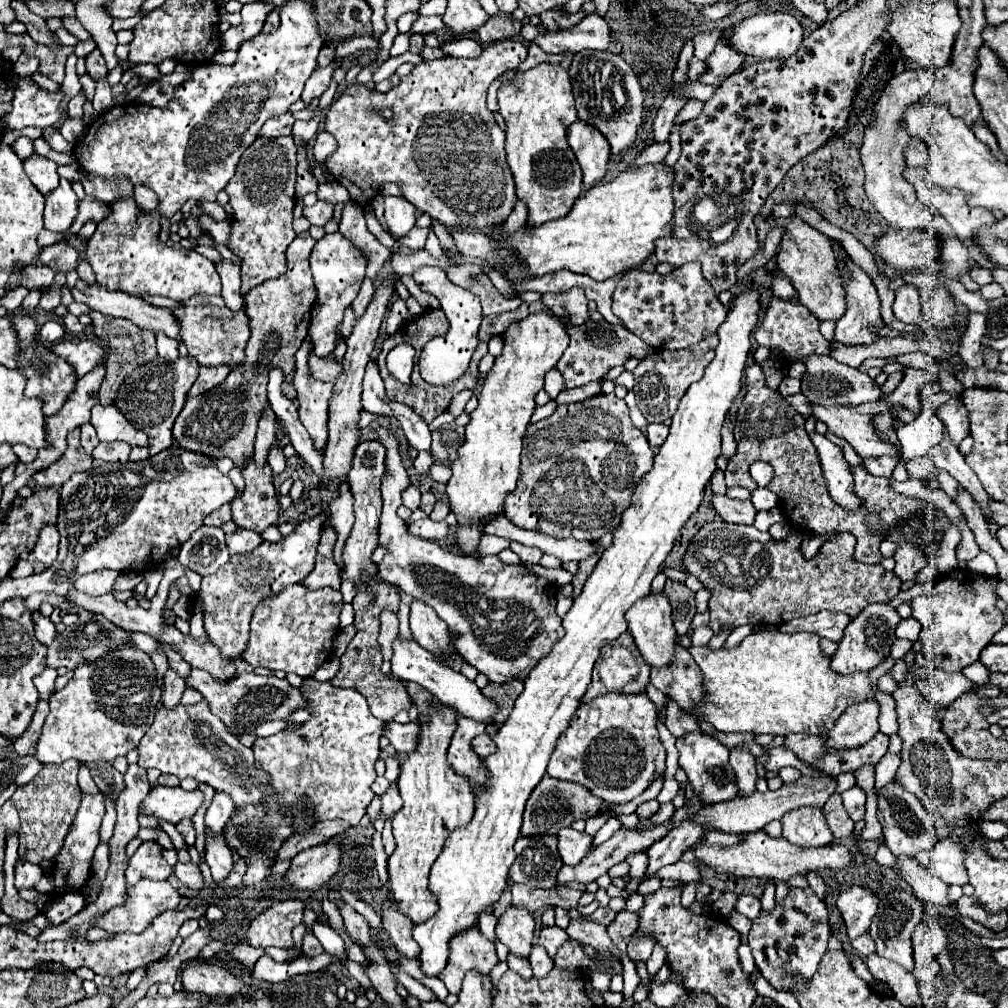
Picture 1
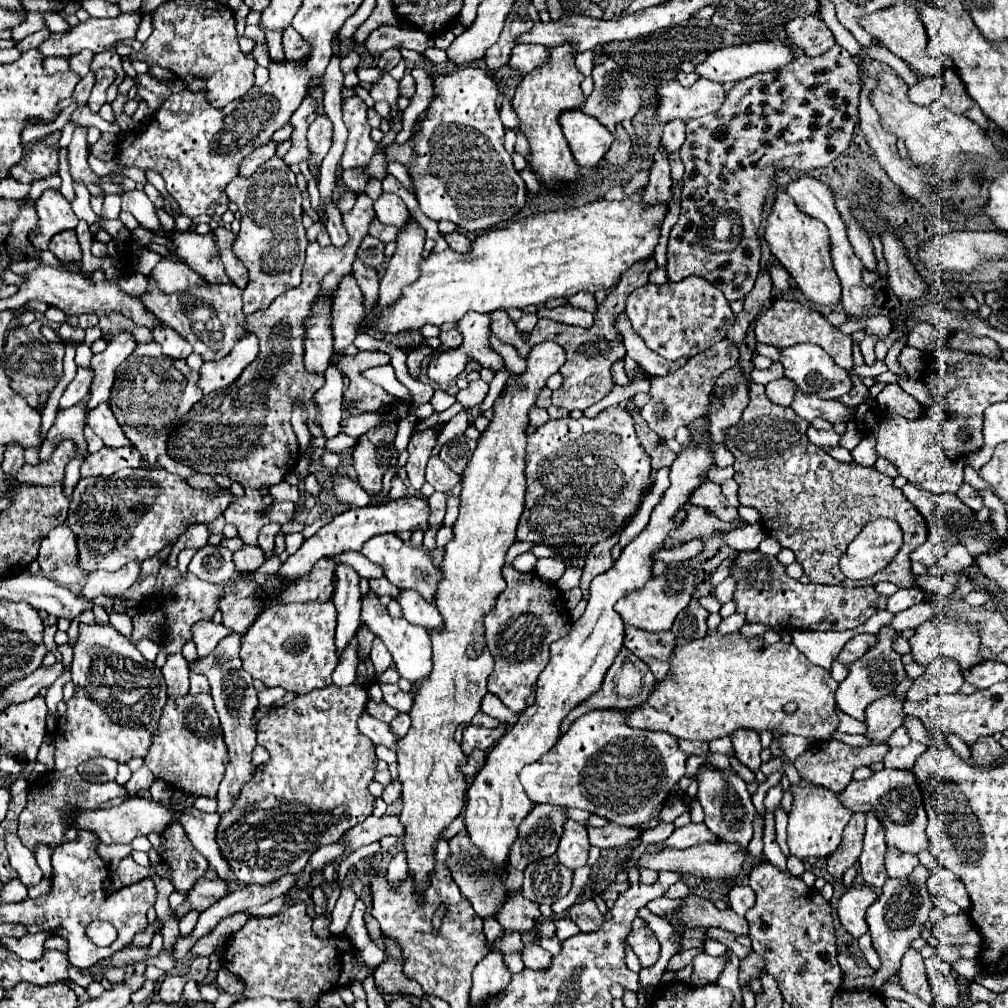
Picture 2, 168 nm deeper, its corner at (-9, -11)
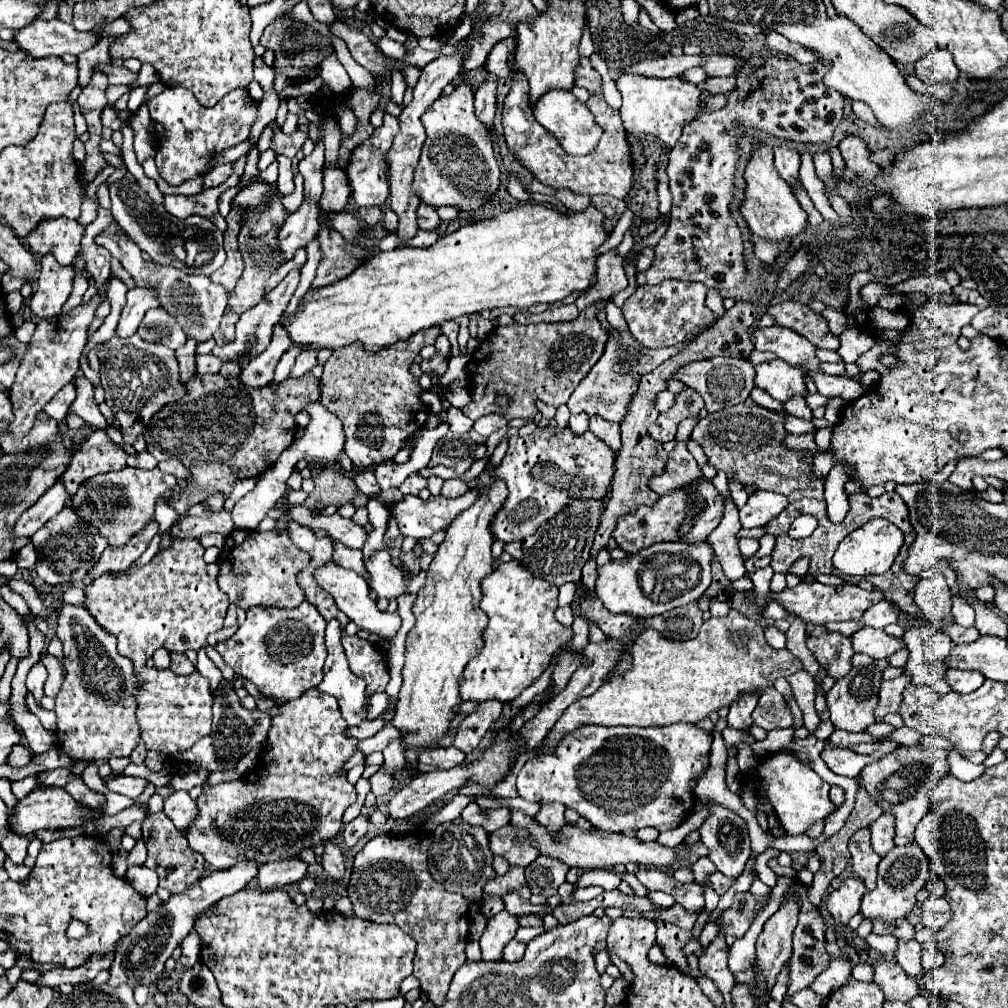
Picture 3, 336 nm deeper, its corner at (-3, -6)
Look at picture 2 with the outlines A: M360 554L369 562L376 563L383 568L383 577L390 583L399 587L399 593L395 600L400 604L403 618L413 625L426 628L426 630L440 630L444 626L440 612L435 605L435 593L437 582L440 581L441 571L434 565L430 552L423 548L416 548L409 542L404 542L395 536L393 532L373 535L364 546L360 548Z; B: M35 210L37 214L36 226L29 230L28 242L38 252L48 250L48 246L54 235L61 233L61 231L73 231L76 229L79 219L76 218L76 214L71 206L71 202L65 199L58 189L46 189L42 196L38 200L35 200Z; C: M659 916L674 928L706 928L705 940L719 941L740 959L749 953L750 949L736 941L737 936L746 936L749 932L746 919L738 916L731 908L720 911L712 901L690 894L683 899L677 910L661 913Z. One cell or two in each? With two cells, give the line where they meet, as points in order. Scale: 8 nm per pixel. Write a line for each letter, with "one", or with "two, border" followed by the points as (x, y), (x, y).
A: two, border (399, 589), (414, 587), (427, 600), (434, 603)
B: one
C: two, border (706, 928), (708, 926), (721, 926), (730, 930), (736, 936)

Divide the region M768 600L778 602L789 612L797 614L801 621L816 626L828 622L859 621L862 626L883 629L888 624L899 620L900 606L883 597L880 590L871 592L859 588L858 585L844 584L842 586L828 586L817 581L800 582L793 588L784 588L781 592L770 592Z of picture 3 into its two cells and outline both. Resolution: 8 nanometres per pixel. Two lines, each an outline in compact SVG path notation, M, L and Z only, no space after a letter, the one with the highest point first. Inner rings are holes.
M802 581L793 588L770 592L768 600L778 602L789 612L797 614L801 621L818 626L828 622L859 621L870 606L883 600L883 592L877 589L868 592L858 585L828 586L817 581L810 583Z
M883 597L883 600L866 610L859 622L862 626L883 629L886 625L896 623L899 620L900 611L901 608L896 602L891 602Z

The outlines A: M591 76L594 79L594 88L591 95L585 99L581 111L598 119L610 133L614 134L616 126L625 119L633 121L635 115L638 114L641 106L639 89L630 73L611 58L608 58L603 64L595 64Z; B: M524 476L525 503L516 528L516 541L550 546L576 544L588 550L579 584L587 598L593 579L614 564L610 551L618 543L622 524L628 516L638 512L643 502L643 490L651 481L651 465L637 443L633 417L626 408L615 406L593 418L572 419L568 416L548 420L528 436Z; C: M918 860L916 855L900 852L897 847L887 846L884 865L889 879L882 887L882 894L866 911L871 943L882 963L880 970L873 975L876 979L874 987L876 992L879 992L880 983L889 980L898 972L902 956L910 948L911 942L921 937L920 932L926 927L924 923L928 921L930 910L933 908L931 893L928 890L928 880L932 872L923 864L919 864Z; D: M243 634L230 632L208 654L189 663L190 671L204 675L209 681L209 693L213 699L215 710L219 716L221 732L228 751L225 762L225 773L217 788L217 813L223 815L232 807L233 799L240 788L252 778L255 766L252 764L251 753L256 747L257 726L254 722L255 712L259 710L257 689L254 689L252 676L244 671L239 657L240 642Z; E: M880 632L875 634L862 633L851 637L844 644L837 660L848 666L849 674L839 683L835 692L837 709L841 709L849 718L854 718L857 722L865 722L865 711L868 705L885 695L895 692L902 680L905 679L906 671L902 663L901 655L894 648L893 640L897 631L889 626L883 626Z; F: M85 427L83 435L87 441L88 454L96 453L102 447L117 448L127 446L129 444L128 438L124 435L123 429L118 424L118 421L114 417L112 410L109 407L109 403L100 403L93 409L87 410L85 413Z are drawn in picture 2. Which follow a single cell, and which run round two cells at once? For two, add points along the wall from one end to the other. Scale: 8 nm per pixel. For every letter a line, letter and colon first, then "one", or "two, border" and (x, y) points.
A: one
B: two, border (617, 533), (611, 534), (604, 540), (595, 542), (586, 549)
C: two, border (919, 864), (905, 877), (889, 878)
D: one
E: two, border (877, 635), (877, 640), (870, 649), (848, 667)
F: two, border (87, 427), (96, 436), (104, 446)

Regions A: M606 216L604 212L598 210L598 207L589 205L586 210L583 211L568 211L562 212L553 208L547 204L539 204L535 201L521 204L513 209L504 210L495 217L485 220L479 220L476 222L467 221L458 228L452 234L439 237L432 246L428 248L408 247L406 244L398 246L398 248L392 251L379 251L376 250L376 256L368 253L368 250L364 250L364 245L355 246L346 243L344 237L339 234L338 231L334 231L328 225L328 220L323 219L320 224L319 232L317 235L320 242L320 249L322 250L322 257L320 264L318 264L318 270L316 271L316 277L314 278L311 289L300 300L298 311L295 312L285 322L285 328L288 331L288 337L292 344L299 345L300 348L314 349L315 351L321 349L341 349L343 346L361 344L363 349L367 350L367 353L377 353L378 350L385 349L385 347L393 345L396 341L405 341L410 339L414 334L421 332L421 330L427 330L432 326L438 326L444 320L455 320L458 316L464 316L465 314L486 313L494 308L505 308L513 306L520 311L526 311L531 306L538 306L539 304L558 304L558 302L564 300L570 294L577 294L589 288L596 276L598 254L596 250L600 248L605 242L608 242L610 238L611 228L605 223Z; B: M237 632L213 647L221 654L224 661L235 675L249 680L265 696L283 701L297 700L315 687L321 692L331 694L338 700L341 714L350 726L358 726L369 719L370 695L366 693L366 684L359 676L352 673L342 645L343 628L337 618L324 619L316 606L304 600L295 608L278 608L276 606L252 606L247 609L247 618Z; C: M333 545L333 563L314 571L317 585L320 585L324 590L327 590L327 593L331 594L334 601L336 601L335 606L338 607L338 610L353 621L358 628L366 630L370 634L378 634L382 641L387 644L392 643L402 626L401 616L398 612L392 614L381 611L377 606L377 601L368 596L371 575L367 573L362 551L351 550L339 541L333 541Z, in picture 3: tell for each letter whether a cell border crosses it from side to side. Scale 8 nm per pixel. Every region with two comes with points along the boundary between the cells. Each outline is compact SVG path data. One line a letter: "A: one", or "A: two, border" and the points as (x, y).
A: two, border (371, 255), (338, 281), (311, 289)
B: two, border (327, 621), (324, 631), (326, 657), (323, 665), (322, 679), (317, 684), (317, 687)
C: two, border (333, 563), (353, 569), (368, 583)

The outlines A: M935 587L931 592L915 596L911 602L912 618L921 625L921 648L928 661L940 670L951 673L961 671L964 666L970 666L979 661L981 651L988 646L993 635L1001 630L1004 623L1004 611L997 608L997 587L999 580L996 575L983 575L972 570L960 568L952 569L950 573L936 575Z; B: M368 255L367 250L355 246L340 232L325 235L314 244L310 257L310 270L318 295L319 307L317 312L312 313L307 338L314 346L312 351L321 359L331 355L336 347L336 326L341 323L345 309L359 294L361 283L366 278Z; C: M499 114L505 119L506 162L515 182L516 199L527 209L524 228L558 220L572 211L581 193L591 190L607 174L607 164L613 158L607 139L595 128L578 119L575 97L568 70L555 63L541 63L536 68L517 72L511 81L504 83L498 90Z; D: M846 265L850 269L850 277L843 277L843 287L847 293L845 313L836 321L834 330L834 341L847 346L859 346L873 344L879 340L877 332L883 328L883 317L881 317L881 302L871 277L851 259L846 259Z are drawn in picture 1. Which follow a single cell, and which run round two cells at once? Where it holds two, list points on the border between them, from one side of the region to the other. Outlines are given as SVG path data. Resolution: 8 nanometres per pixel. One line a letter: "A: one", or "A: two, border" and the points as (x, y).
A: one
B: one
C: two, border (577, 118), (566, 130), (566, 135), (581, 171), (583, 191)
D: one

